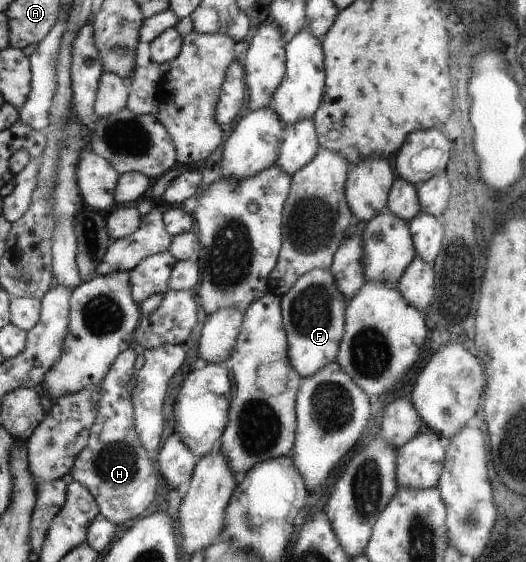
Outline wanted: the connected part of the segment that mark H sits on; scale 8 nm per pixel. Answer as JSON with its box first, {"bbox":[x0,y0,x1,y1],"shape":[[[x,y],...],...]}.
{"bbox":[73,347,159,525],"shape":[[[135,347],[117,358],[101,388],[99,415],[90,435],[87,449],[77,458],[73,471],[75,480],[85,484],[99,502],[102,514],[117,525],[141,517],[155,499],[159,473],[151,461],[147,448],[141,443],[136,428],[136,404],[129,391],[135,379],[137,363]]]}

